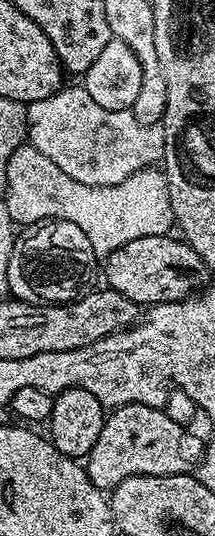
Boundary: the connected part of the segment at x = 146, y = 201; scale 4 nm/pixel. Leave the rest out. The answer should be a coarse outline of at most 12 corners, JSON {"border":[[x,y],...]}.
{"border":[[165,175],[73,180],[73,218],[98,256],[174,221]]}

